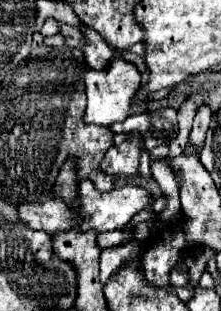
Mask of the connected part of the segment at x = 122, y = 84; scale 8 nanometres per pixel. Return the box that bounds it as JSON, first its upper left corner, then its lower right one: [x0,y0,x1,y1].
[84,58,146,126]

